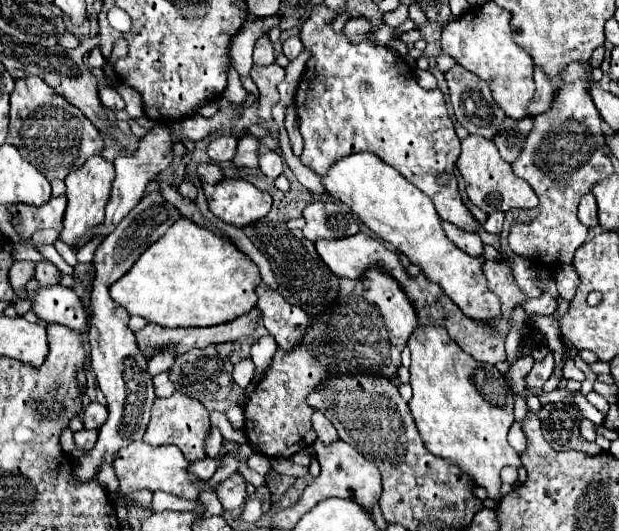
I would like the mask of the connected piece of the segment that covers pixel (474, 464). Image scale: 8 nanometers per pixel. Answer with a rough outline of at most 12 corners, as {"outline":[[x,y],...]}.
{"outline":[[419,326],[409,408],[427,450],[501,500],[503,374]]}

